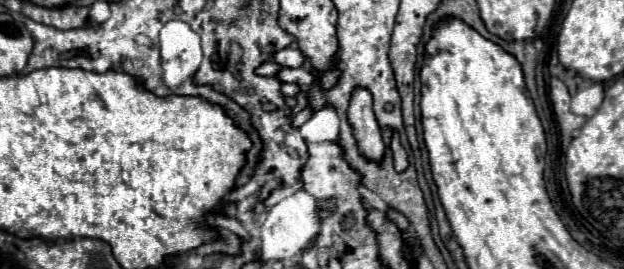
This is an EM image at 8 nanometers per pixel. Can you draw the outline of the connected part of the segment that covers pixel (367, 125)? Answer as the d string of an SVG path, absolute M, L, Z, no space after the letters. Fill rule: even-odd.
M365 88L353 90L347 118L353 128L353 136L357 140L357 146L363 158L371 162L381 162L385 154L385 144L381 138L381 128L373 114L373 98L369 90Z

